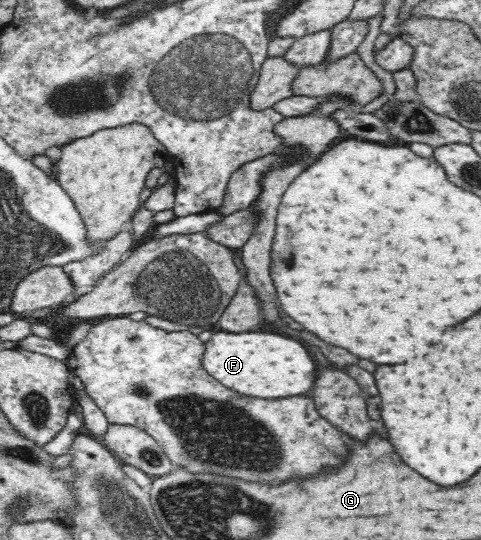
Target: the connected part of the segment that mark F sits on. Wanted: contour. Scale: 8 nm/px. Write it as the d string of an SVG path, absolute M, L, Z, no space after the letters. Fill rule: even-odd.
M265 328L250 332L212 333L201 356L202 368L222 386L250 398L281 399L309 395L316 380L316 366L308 352L292 338L266 334Z

